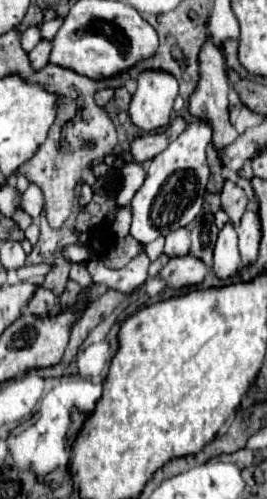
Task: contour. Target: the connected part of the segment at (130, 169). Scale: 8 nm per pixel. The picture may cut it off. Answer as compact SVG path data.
M114 159L114 169L118 169L122 175L124 175L124 189L120 193L124 193L122 197L116 199L116 205L118 207L126 207L130 203L130 199L134 197L134 193L142 187L144 183L144 177L146 177L146 171L142 169L142 165L134 163L132 159Z

